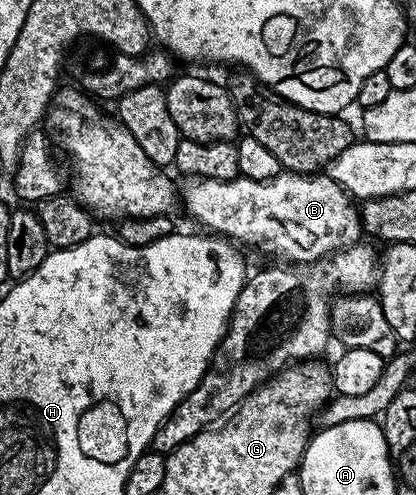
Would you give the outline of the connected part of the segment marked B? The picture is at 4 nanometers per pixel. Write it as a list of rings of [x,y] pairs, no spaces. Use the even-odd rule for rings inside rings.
[[[283,173],[268,181],[252,181],[241,177],[228,181],[186,177],[181,181],[181,206],[186,206],[187,213],[202,226],[199,228],[232,241],[243,239],[246,243],[263,243],[264,246],[279,251],[286,258],[283,260],[293,261],[298,265],[316,263],[333,255],[335,251],[353,247],[364,235],[362,217],[355,200],[325,173]]]

